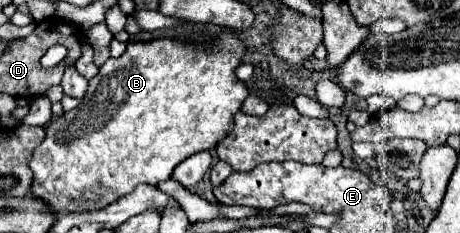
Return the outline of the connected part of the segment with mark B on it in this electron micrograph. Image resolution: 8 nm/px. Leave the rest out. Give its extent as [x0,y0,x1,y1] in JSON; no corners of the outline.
[31,28,247,214]

